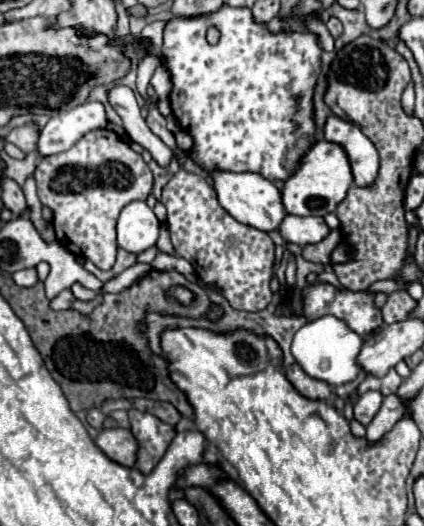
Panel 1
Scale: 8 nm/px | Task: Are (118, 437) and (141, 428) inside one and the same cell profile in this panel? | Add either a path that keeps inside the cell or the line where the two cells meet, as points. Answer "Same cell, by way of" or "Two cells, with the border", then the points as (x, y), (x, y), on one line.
Two cells, with the border (128, 427), (131, 429), (132, 434), (134, 434), (134, 436), (138, 439), (139, 444), (137, 462), (134, 467)

